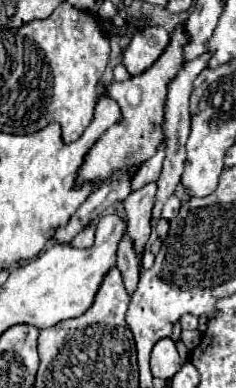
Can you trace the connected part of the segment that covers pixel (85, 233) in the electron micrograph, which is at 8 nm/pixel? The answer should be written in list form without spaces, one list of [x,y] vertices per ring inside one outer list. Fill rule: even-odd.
[[[83,228],[73,240],[71,240],[71,246],[75,246],[75,248],[87,248],[87,246],[91,246],[91,242],[95,240],[95,232],[93,232],[93,228]]]

